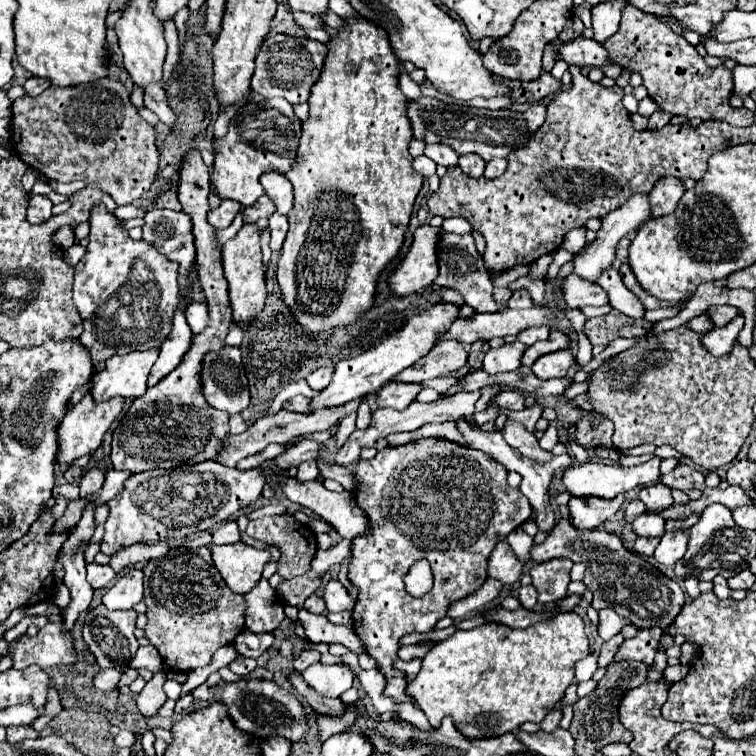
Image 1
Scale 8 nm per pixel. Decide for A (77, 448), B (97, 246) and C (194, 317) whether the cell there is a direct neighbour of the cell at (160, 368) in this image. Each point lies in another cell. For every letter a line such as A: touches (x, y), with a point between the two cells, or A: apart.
A: apart
B: touches (171, 325)
C: touches (186, 322)

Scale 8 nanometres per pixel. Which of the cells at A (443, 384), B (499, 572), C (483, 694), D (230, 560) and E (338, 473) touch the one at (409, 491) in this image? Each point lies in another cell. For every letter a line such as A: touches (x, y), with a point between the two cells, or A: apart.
A: apart
B: touches (489, 556)
C: touches (411, 695)
D: apart
E: touches (356, 483)

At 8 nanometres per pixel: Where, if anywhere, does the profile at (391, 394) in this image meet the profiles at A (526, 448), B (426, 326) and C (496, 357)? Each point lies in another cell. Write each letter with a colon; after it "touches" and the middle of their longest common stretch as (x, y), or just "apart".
A: apart
B: touches (385, 384)
C: apart

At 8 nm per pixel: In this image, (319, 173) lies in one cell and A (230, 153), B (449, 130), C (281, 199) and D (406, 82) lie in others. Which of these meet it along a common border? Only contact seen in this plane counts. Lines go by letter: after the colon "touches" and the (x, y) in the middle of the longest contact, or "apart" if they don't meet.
A: touches (296, 149)
B: touches (409, 120)
C: touches (293, 193)
D: touches (399, 86)

